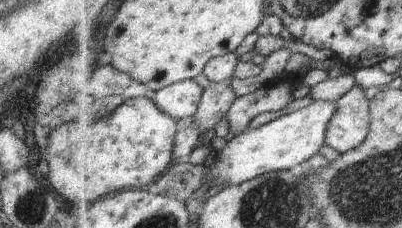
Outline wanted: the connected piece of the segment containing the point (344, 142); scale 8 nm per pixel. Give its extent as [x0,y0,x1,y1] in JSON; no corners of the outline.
[325,85,371,154]

